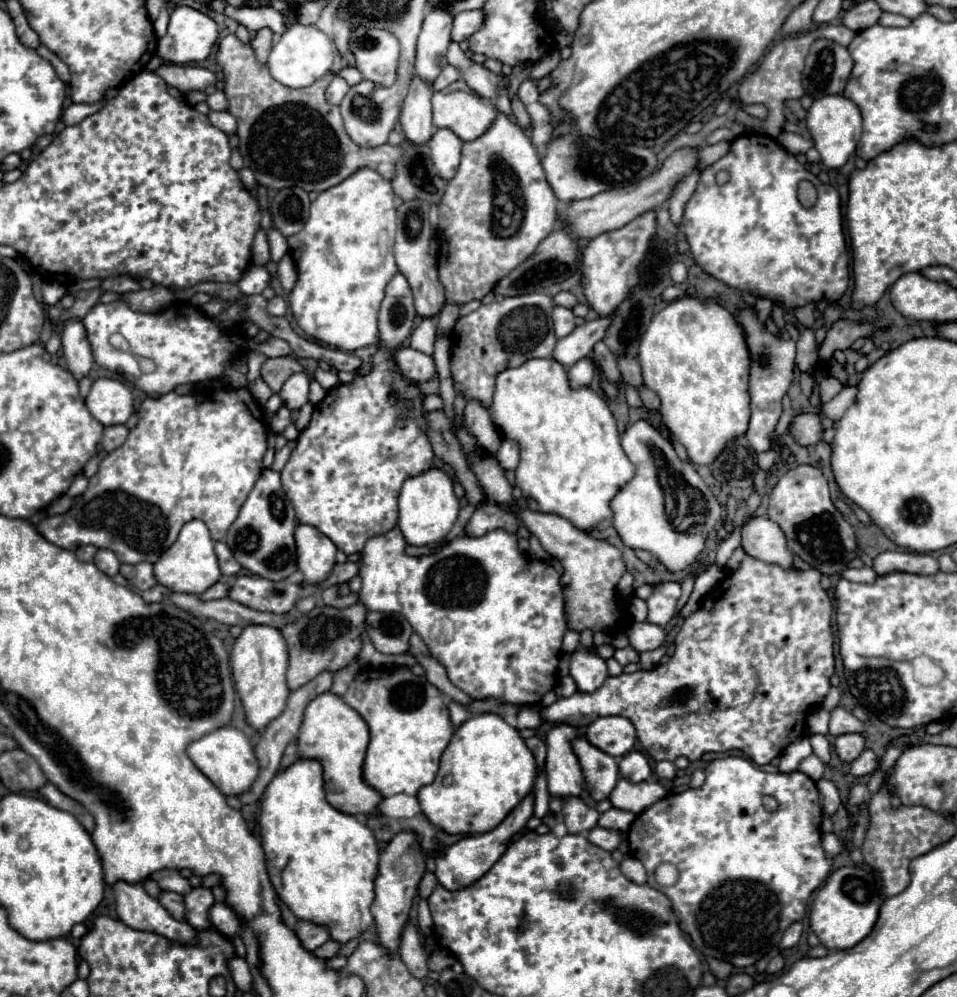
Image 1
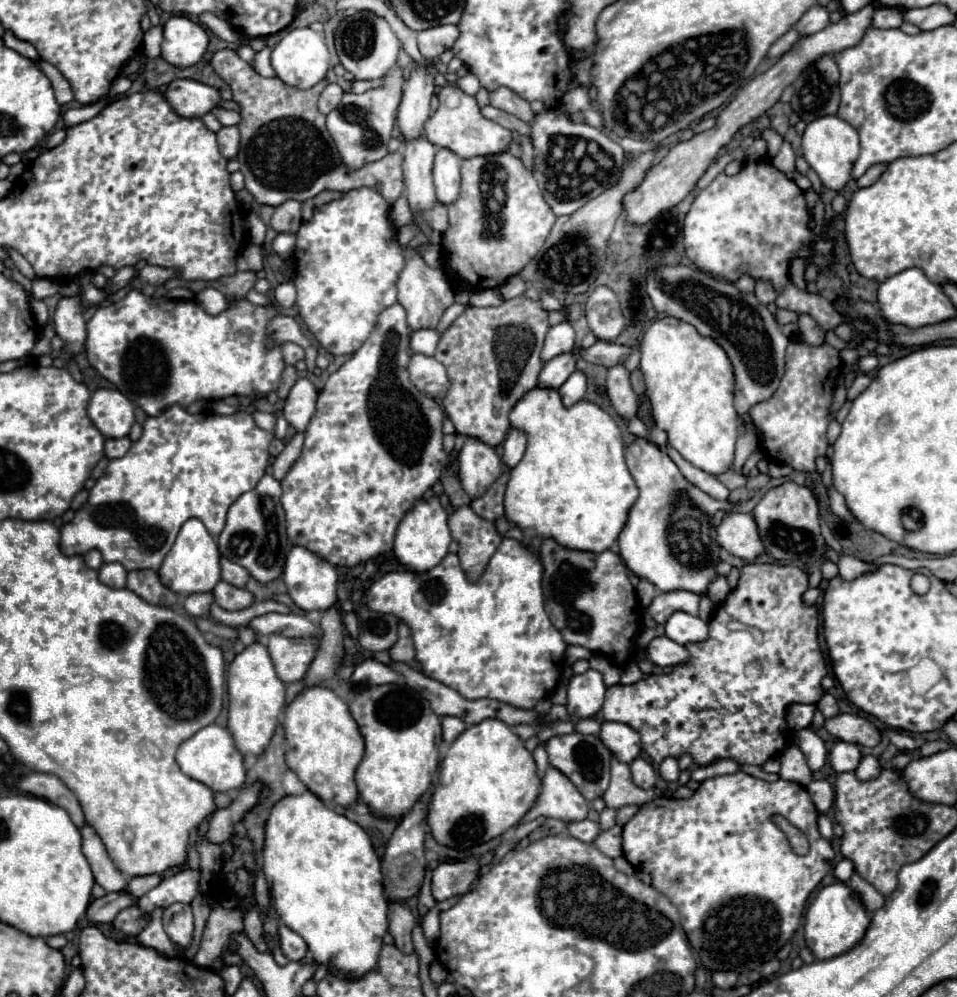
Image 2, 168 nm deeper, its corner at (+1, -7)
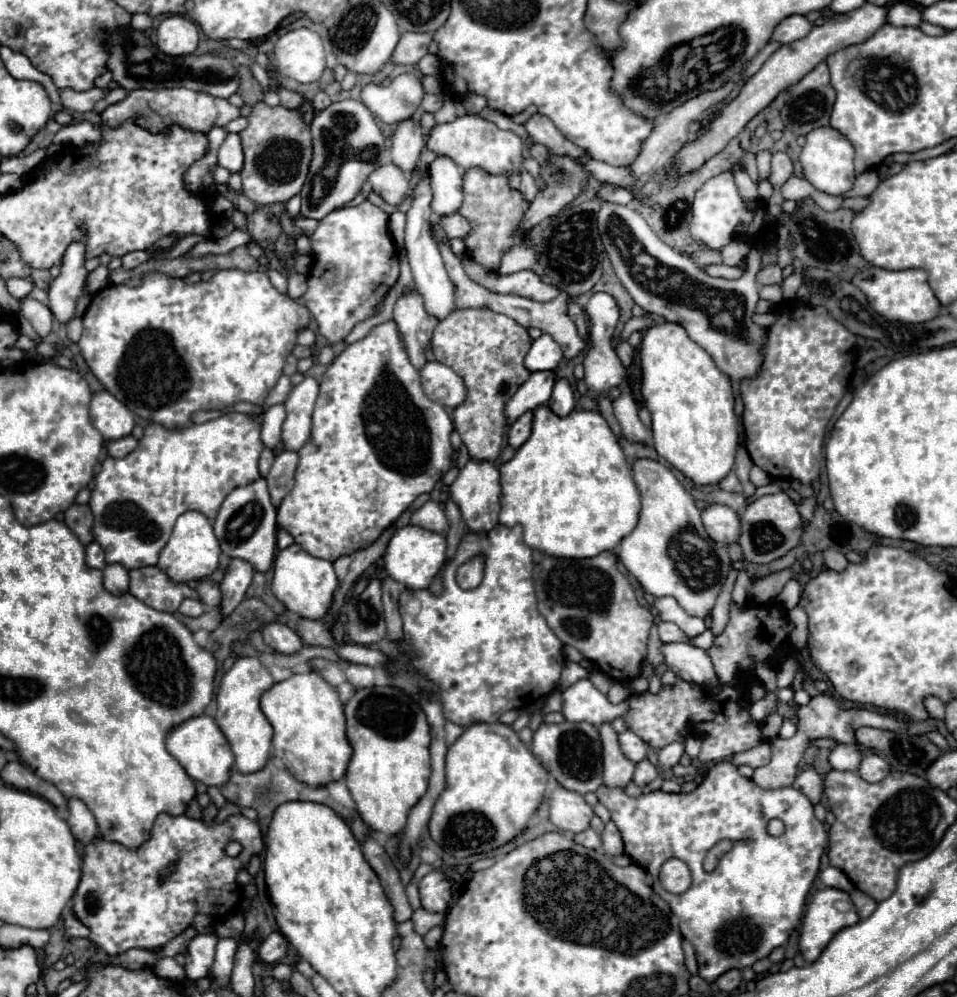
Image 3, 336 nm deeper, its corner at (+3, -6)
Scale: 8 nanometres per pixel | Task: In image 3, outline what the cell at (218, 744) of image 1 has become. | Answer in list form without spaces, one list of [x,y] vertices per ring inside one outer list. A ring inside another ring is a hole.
[[[197,715],[191,717],[179,725],[175,725],[165,739],[167,751],[181,763],[181,767],[187,771],[187,775],[195,781],[201,781],[205,785],[223,785],[229,779],[231,767],[233,767],[233,753],[231,747],[221,735],[221,729],[209,715]]]

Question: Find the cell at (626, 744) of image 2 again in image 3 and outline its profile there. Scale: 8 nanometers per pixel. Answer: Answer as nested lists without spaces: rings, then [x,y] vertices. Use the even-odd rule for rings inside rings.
[[[625,731],[619,735],[619,743],[621,743],[621,751],[625,753],[625,757],[633,763],[639,763],[647,757],[647,751],[649,751],[649,745],[637,737],[633,731]]]

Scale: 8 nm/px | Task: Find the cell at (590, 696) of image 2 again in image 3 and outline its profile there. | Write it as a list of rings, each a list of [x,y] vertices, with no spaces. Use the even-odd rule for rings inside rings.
[[[581,679],[563,693],[563,717],[569,721],[587,721],[599,727],[605,721],[625,717],[629,703],[611,705],[603,693],[599,693],[589,679]]]

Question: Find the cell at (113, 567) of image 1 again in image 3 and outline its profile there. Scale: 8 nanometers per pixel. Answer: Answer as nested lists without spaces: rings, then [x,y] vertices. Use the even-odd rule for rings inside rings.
[[[107,565],[103,569],[103,585],[113,595],[123,595],[129,591],[129,571],[123,565]]]

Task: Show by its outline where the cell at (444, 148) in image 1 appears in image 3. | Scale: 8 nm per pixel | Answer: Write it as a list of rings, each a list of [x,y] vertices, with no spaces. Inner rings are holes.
[[[437,157],[429,165],[431,179],[431,209],[435,215],[445,217],[457,213],[463,203],[463,175],[465,171],[457,167],[451,159]]]

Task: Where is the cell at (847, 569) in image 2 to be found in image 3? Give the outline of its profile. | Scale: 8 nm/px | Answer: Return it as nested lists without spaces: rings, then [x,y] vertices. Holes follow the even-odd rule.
[[[825,549],[825,551],[823,551],[823,559],[825,559],[825,565],[827,565],[829,569],[835,569],[835,571],[845,569],[847,563],[849,563],[849,561],[845,559],[845,555],[839,553],[839,551],[835,551],[835,549]]]

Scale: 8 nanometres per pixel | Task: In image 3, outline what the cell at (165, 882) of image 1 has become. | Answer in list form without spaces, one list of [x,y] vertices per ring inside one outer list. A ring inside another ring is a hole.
[[[161,813],[153,823],[149,839],[139,849],[127,849],[121,843],[105,841],[103,837],[95,837],[89,845],[85,845],[83,873],[73,895],[71,911],[89,929],[89,941],[93,941],[105,953],[117,955],[133,947],[151,951],[163,947],[167,941],[191,927],[197,913],[215,917],[215,907],[223,907],[223,913],[219,913],[219,917],[233,913],[233,907],[241,899],[241,889],[235,877],[241,869],[247,869],[251,857],[261,855],[261,851],[263,835],[259,823],[249,821],[245,815],[231,815],[225,821],[205,823],[187,815]],[[229,841],[241,843],[243,851],[237,857],[229,857],[225,853]]]

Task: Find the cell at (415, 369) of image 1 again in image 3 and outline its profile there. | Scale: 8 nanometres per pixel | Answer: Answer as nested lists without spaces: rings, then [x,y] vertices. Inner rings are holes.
[[[429,361],[421,371],[421,383],[423,383],[423,391],[429,399],[433,401],[441,401],[445,407],[459,407],[465,397],[467,397],[467,389],[463,379],[451,369],[445,367],[439,361]]]

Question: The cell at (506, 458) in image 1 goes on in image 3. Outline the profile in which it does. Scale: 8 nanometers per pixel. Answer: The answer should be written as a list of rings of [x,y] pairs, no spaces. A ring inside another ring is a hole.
[[[527,411],[509,427],[509,435],[507,435],[509,445],[513,445],[517,449],[517,447],[521,447],[521,443],[525,443],[525,439],[529,439],[531,421],[533,421],[533,411]]]

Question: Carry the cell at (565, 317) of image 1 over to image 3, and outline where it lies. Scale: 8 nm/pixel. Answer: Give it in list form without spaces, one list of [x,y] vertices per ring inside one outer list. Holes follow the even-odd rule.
[[[541,335],[533,341],[529,353],[525,355],[525,369],[535,371],[553,371],[563,359],[561,347],[553,341],[551,335]]]

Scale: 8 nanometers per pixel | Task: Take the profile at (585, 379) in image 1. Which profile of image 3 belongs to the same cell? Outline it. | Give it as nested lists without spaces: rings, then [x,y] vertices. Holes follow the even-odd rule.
[[[567,379],[555,381],[551,399],[547,401],[547,407],[549,407],[555,415],[559,415],[559,417],[565,417],[565,415],[569,415],[569,413],[575,409],[573,387],[571,387],[571,383],[569,383]]]

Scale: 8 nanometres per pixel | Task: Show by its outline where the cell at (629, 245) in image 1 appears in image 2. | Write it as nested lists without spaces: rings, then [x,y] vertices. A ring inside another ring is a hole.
[[[597,286],[589,300],[587,300],[587,308],[585,308],[585,314],[587,314],[587,322],[589,322],[589,328],[591,332],[599,338],[599,340],[615,340],[621,330],[623,330],[623,314],[621,314],[621,308],[617,306],[617,296],[613,294],[611,288],[607,286]]]

